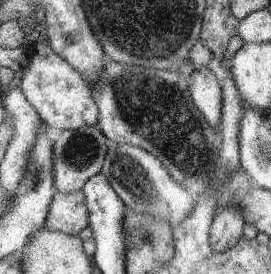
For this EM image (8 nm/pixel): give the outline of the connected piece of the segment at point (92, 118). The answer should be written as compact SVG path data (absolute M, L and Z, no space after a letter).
M44 35L34 43L30 52L27 57L27 68L21 73L19 87L29 103L37 109L44 123L47 123L49 128L61 129L63 132L86 126L98 126L99 109L89 81L85 81L85 75L79 69L75 69L69 61L65 61L61 55L57 55Z

